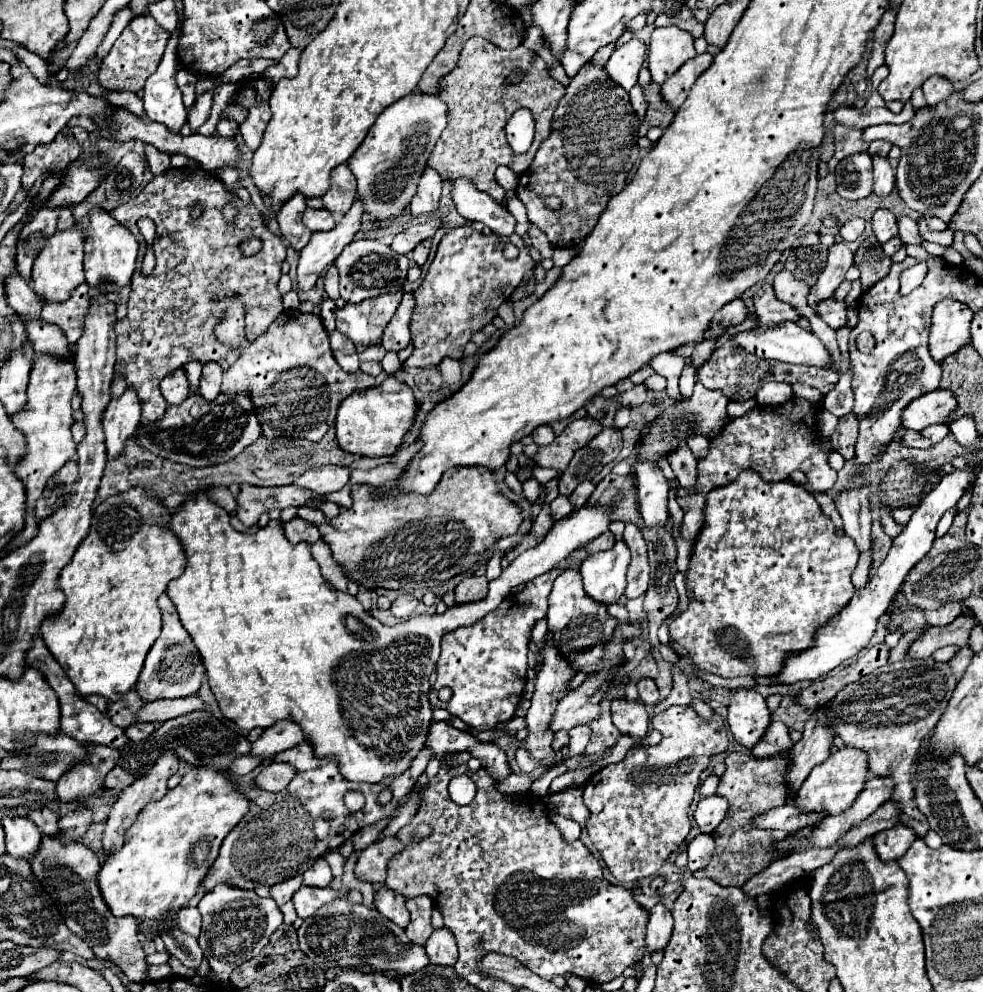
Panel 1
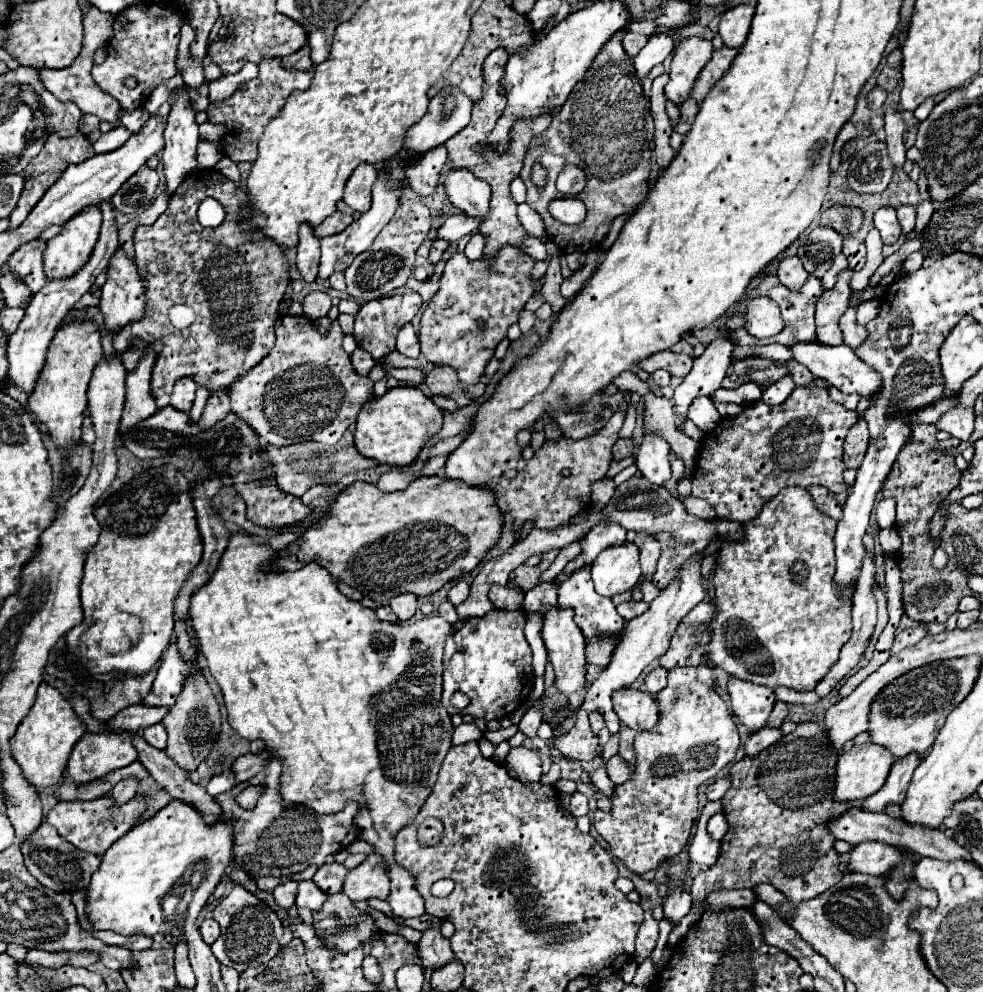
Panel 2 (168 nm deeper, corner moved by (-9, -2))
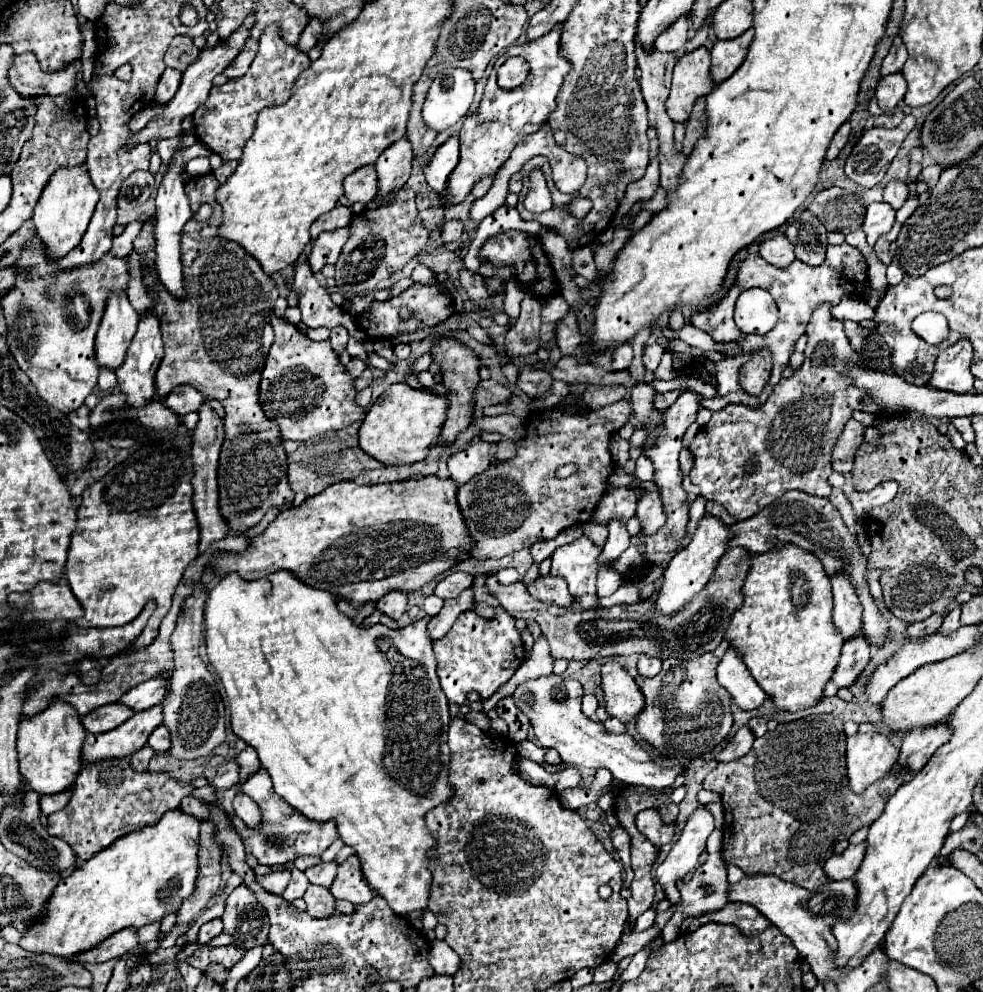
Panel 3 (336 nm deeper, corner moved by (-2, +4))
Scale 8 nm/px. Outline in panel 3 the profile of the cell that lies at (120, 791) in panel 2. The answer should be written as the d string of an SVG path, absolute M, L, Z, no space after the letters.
M145 745L143 749L139 749L137 753L131 755L131 767L133 767L135 771L145 771L153 755L155 755L155 751L153 751L149 745Z

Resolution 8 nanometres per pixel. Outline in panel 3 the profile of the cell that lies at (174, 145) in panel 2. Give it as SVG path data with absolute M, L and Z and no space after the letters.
M195 143L191 149L183 149L175 155L173 163L167 167L165 171L165 177L163 177L163 183L159 185L159 193L157 193L157 213L155 213L155 219L157 219L157 225L155 225L155 267L157 267L157 277L161 281L161 285L165 289L169 289L169 293L175 297L175 299L185 299L185 283L183 283L183 267L181 267L181 231L183 231L183 225L193 217L191 209L189 209L189 199L183 191L183 181L181 181L181 175L183 175L183 167L187 161L195 159L195 157L203 157L205 153L211 153L205 145L201 143Z

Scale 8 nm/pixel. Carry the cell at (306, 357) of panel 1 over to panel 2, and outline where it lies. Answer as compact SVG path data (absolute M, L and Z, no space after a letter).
M282 315L276 321L276 345L272 351L248 373L240 375L230 387L230 403L232 411L240 415L252 429L258 433L262 443L268 445L292 445L298 441L318 441L324 445L334 445L342 437L342 433L356 423L356 415L360 407L374 397L374 381L370 377L358 375L350 363L350 355L342 349L342 329L334 319L326 333L318 331L316 323L304 315L292 317Z

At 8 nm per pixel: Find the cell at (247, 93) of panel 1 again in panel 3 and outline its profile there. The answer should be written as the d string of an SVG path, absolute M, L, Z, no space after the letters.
M269 25L261 33L259 53L245 77L229 79L217 87L217 109L197 109L193 113L195 135L223 161L241 159L241 151L255 131L255 121L261 109L271 105L283 105L291 97L291 87L297 75L311 65L307 53L285 43L279 35L279 25Z

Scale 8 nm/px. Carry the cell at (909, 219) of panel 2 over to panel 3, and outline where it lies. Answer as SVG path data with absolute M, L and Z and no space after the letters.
M897 179L889 181L883 191L883 201L889 203L893 209L899 209L905 203L905 199L907 199L907 183Z

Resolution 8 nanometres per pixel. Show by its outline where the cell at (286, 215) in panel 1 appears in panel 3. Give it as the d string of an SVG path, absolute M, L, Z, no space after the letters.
M299 263L297 265L291 289L299 295L301 321L307 327L311 327L311 329L317 329L317 327L327 327L327 329L345 327L351 337L363 339L365 333L357 325L357 319L353 315L349 315L343 307L339 307L331 301L327 289L319 285L313 271L309 269L309 263Z

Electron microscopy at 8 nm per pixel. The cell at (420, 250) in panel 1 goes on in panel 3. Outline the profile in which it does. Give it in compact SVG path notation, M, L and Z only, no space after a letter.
M451 219L451 221L447 221L447 223L443 225L443 229L441 229L441 241L443 241L443 243L457 241L457 239L463 235L463 231L465 231L463 221L459 221L459 219Z

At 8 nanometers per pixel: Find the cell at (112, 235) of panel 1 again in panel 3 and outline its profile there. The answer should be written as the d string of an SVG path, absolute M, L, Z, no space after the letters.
M113 293L113 297L107 301L105 315L95 339L95 359L99 367L117 371L123 365L137 323L139 313L131 307L127 293Z

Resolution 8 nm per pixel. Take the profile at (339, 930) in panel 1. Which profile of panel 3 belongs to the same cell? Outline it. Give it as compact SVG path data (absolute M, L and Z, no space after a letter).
M309 885L303 895L303 901L307 903L307 913L315 919L329 917L331 913L335 913L335 897L325 887Z

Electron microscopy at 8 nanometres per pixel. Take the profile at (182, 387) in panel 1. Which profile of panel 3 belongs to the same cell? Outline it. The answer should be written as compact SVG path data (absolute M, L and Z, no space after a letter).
M177 387L173 389L173 393L169 393L165 399L161 399L165 407L169 407L173 413L177 415L187 415L191 411L199 411L201 403L203 403L203 395L197 393L197 389L189 389L189 387Z

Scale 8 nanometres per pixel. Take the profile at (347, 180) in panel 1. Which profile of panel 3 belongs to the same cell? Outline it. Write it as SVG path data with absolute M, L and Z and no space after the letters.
M365 165L345 179L345 197L349 201L369 203L377 195L377 189L379 183L377 183L375 165Z

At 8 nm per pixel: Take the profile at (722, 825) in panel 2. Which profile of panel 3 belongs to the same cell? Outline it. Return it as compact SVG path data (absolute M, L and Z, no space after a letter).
M695 809L685 829L679 837L679 841L669 851L667 859L657 865L657 879L665 889L667 899L675 905L679 901L679 889L675 887L677 879L683 879L691 869L697 867L699 855L705 851L705 841L713 831L713 815L709 809Z

